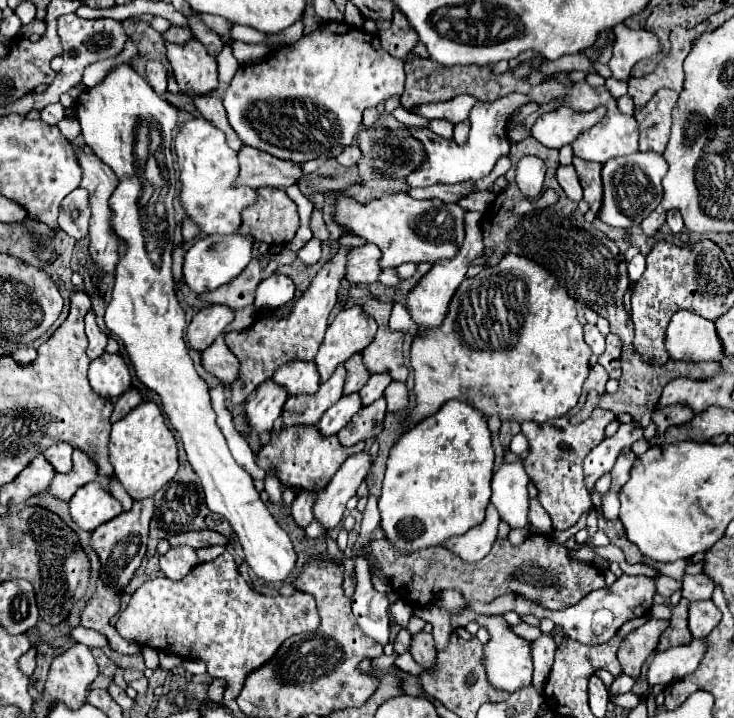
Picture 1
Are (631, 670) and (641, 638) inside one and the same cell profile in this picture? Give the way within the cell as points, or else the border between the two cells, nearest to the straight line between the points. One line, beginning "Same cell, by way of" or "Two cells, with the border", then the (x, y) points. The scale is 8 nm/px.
Same cell, by way of (638, 655)

